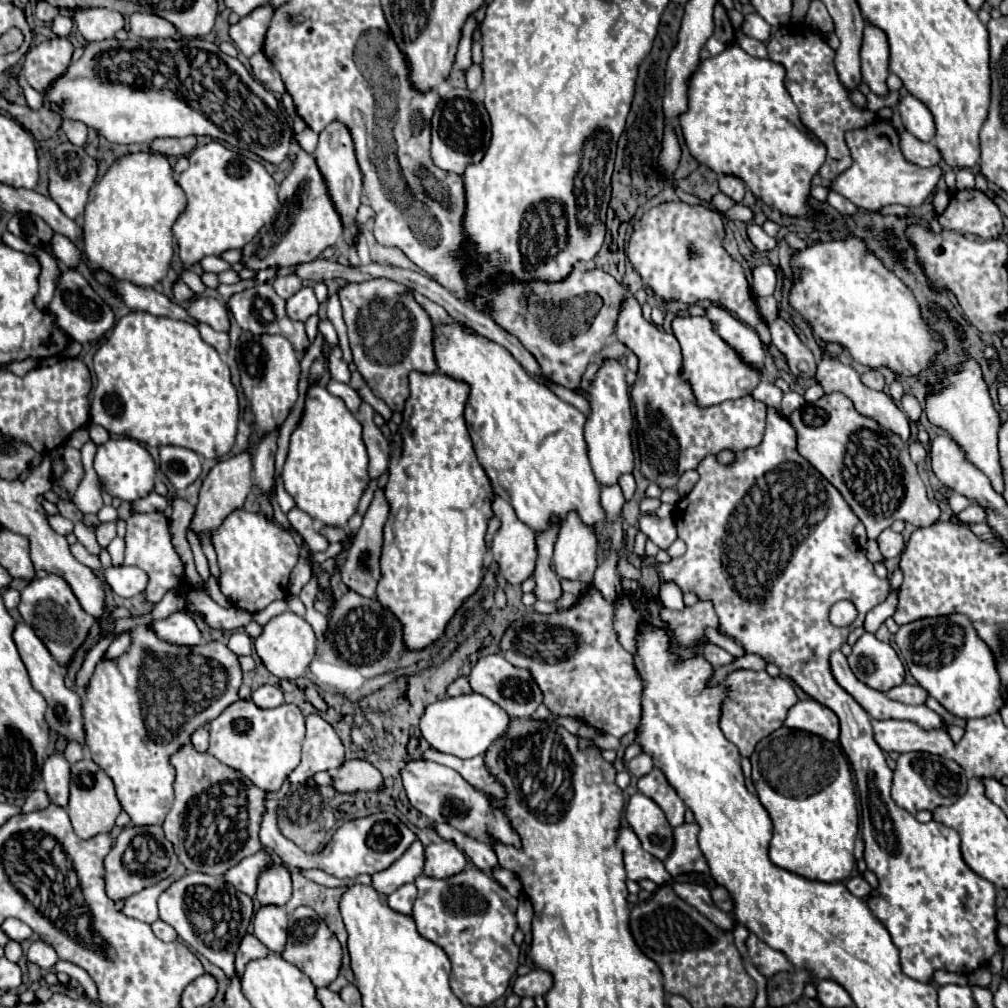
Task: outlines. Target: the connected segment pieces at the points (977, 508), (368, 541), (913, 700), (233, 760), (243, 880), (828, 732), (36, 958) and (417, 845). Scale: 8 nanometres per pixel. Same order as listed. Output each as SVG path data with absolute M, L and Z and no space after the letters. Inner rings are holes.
M970 502L970 506L968 506L968 520L964 520L964 522L968 522L968 524L976 524L976 522L986 522L986 508L982 506L982 504L978 504L978 502Z
M376 490L374 494L374 500L368 508L368 512L364 514L364 522L348 550L348 556L344 560L344 564L340 566L340 576L342 576L342 582L354 590L356 594L362 594L364 598L374 598L374 592L376 592L376 584L378 584L378 578L380 578L380 566L378 566L378 560L380 560L380 550L382 550L382 528L384 528L384 522L388 518L388 502L384 500L384 494L382 490Z
M902 684L902 686L894 686L894 690L888 690L886 696L890 700L902 702L902 704L924 704L928 692L920 686L910 686L910 684Z
M238 698L218 718L210 722L208 732L210 732L208 752L214 758L218 758L224 766L230 766L232 770L238 770L240 774L250 778L250 782L254 782L254 786L258 786L260 790L280 790L286 776L300 762L300 748L304 738L304 714L294 704L282 704L280 708L262 710L250 698L246 700ZM242 718L250 718L252 726L248 720L242 720ZM232 722L234 722L234 728L244 734L234 732Z
M262 850L250 858L244 858L240 864L236 864L234 868L226 870L226 874L222 874L222 878L226 882L230 882L236 890L242 890L244 894L248 894L250 898L254 898L254 892L256 892L256 880L258 880L258 874L262 872L264 866L270 864L270 858L268 854Z
M804 700L794 704L784 724L796 730L812 732L826 740L838 740L838 734L840 734L838 716L816 700Z
M36 940L30 944L28 950L28 960L34 962L40 968L52 968L58 962L58 956L54 952L54 948L42 940Z
M416 840L406 854L398 862L394 862L390 868L372 874L372 886L382 894L392 894L398 886L406 882L414 882L422 874L422 866L426 862L424 846L420 840Z

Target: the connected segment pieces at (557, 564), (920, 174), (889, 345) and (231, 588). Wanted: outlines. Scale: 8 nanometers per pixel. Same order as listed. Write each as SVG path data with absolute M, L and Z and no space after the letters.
M572 512L560 526L552 564L560 580L580 580L584 584L592 582L596 570L596 532L580 522Z
M876 120L872 126L850 130L846 134L846 144L852 154L852 166L842 172L834 182L832 190L848 198L862 210L880 210L890 204L902 204L908 208L920 206L936 190L936 184L942 176L940 166L918 168L904 160L898 148L898 134L888 120Z
M832 240L832 242L816 242L790 258L790 266L794 270L792 290L790 290L790 306L812 326L812 332L822 342L838 342L842 348L850 352L850 356L870 368L890 368L896 374L914 376L918 374L932 354L942 346L940 340L928 330L926 322L920 318L918 304L910 290L888 272L882 262L870 254L862 240Z
M234 510L222 526L210 534L210 540L218 554L220 590L236 608L254 614L264 610L270 602L286 598L288 578L300 554L300 548L288 530L278 528L262 514Z

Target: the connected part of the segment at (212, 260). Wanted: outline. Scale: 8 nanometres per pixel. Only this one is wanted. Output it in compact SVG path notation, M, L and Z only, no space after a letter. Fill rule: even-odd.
M206 256L206 258L200 260L200 266L204 268L204 272L214 272L214 274L220 274L220 272L226 272L226 270L232 268L232 266L230 266L226 260L222 260L220 256Z

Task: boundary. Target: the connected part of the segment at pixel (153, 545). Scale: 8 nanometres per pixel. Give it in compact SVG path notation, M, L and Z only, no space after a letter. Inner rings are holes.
M160 512L154 514L132 514L128 520L128 530L126 530L126 556L124 564L128 566L138 566L148 574L148 586L144 590L146 600L150 604L156 604L162 600L162 596L170 590L178 592L188 592L188 586L184 586L186 572L184 572L184 562L180 554L176 552L168 528L168 518Z

